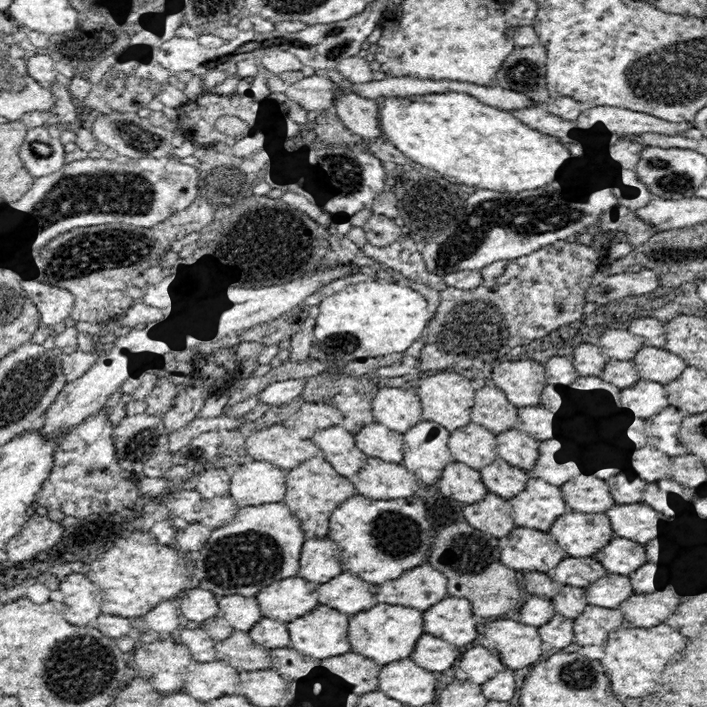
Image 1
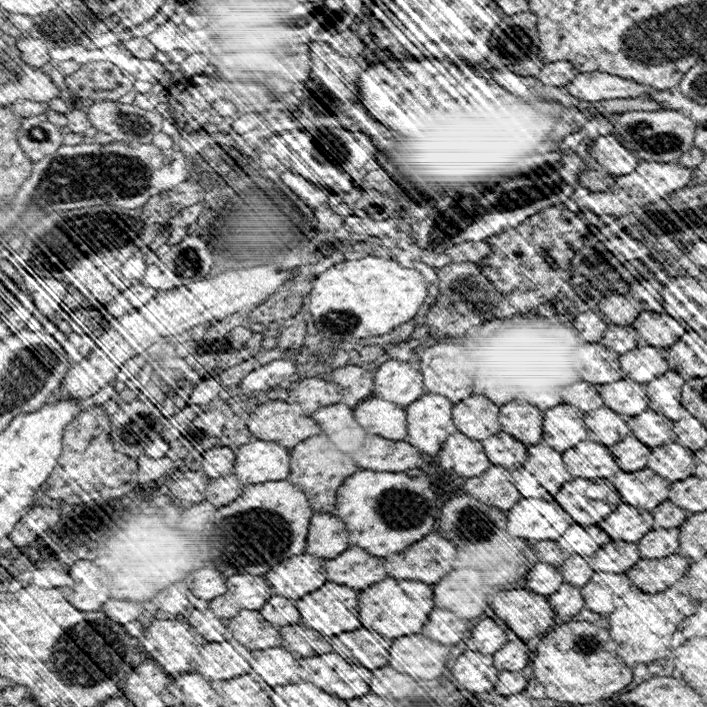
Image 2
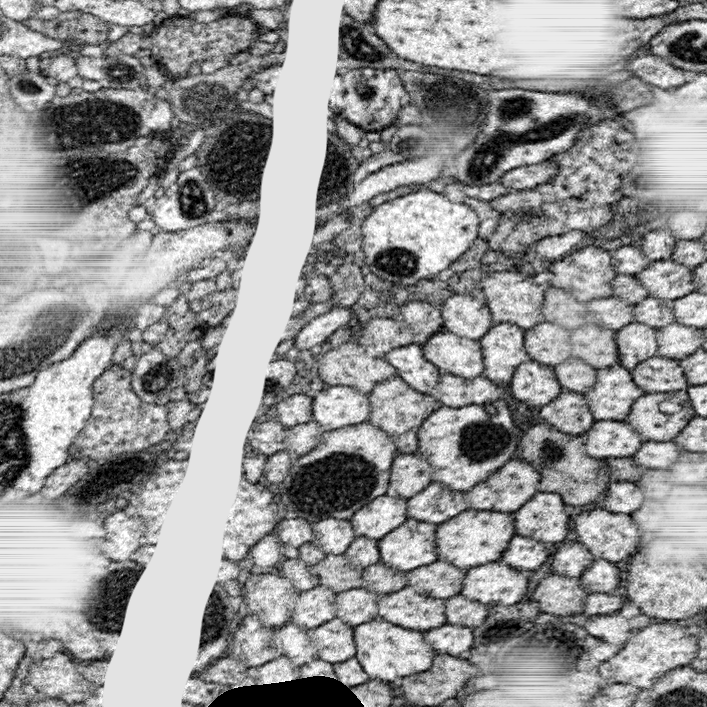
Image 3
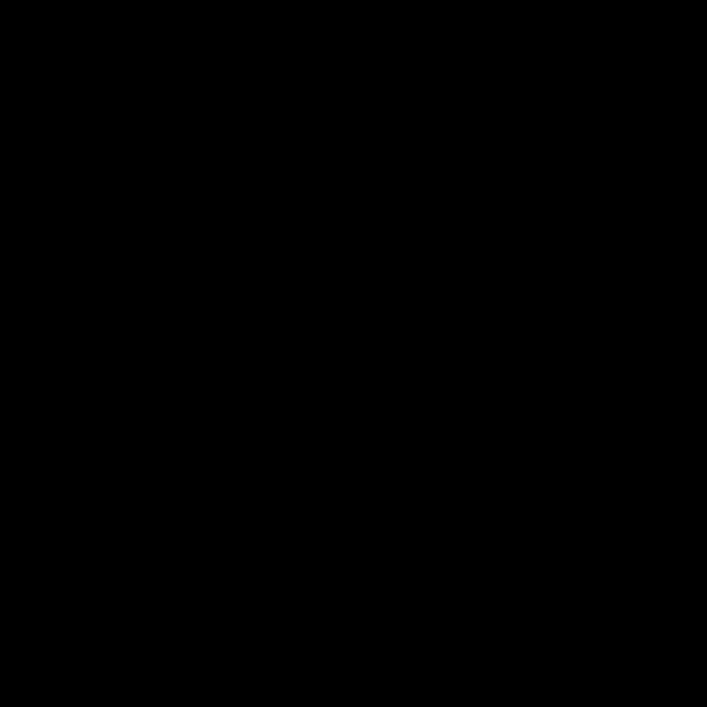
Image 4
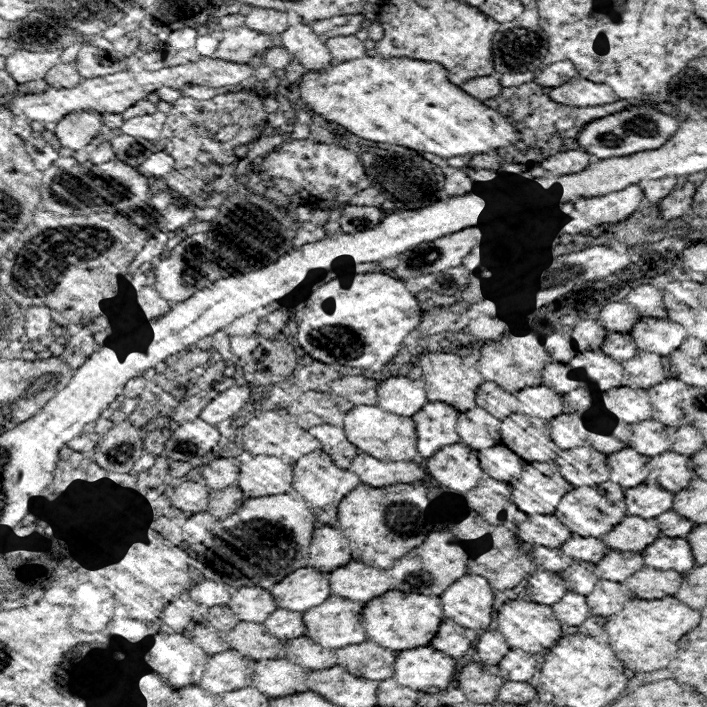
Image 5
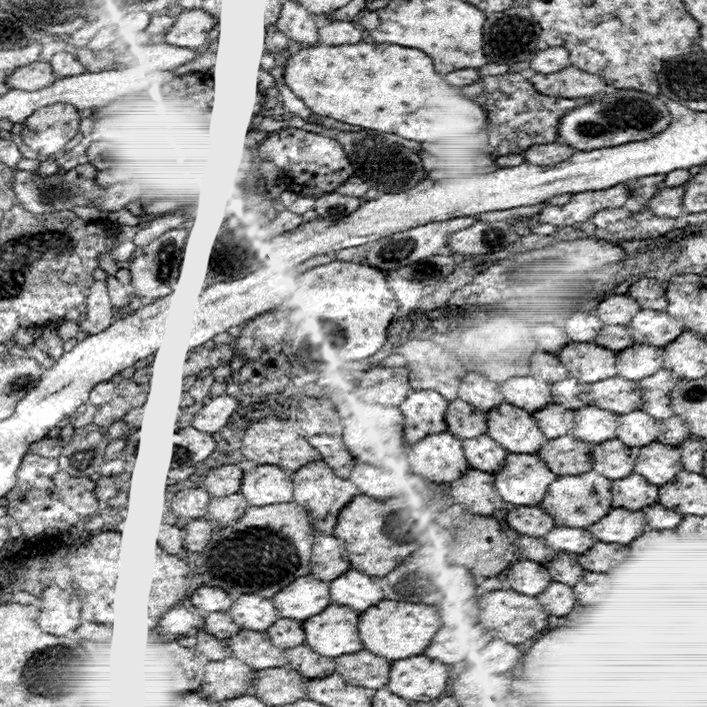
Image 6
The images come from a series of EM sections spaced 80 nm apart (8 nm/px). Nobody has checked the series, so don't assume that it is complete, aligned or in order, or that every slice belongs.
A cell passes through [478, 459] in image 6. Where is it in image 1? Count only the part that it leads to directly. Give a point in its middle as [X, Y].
[501, 478]

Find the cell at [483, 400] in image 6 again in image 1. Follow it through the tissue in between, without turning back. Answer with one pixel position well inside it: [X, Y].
[491, 410]

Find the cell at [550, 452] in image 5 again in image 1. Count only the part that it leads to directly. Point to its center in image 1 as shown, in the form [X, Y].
[515, 447]

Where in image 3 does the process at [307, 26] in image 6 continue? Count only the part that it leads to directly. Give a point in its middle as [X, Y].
[361, 2]

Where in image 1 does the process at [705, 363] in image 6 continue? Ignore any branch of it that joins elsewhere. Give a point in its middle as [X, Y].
[695, 391]

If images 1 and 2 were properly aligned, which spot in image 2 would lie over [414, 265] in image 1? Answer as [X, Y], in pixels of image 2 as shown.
[410, 237]

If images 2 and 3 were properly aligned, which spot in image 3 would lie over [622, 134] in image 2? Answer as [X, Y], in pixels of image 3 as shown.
[674, 49]

